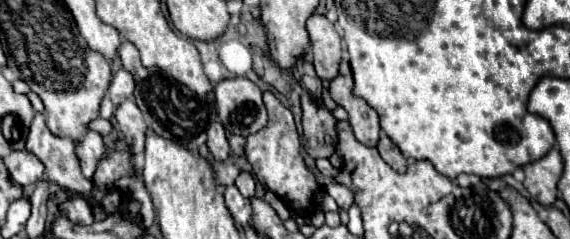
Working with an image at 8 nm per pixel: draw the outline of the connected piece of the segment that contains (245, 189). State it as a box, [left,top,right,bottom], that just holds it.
[235,172,255,198]

